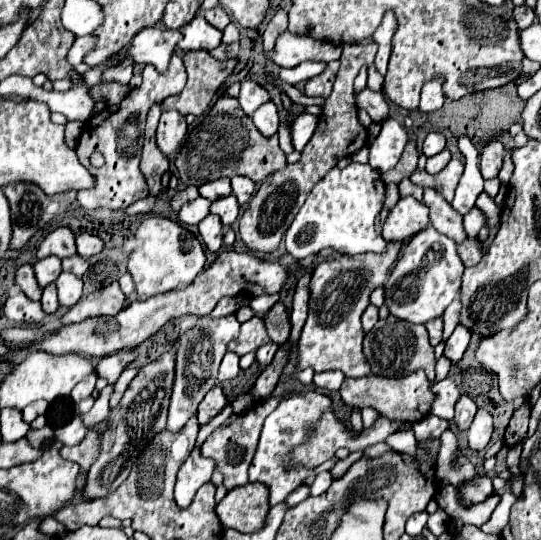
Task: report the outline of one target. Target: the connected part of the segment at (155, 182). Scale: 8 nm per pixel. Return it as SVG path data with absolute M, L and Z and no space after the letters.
M154 106L150 110L150 114L148 114L146 134L144 134L144 148L142 148L142 160L140 160L140 168L142 168L142 174L146 176L146 184L150 184L150 194L152 196L156 196L160 192L160 178L170 168L168 158L158 150L156 140L154 140L154 132L156 132L156 126L158 126L160 112L162 112L162 108Z

